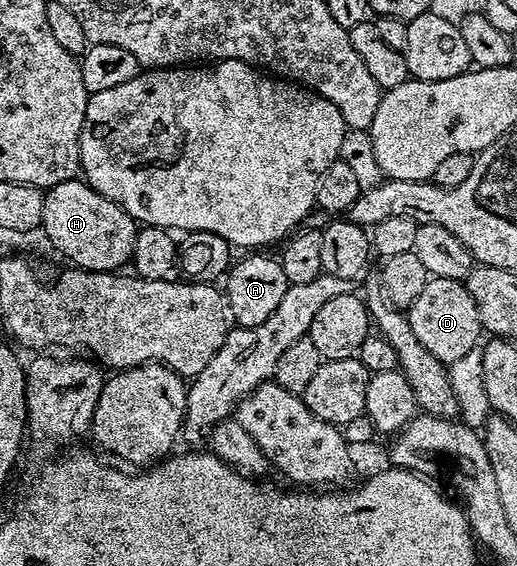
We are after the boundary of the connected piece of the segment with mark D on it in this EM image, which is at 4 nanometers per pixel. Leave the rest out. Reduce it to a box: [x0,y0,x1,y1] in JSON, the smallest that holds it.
[408,277,484,367]

